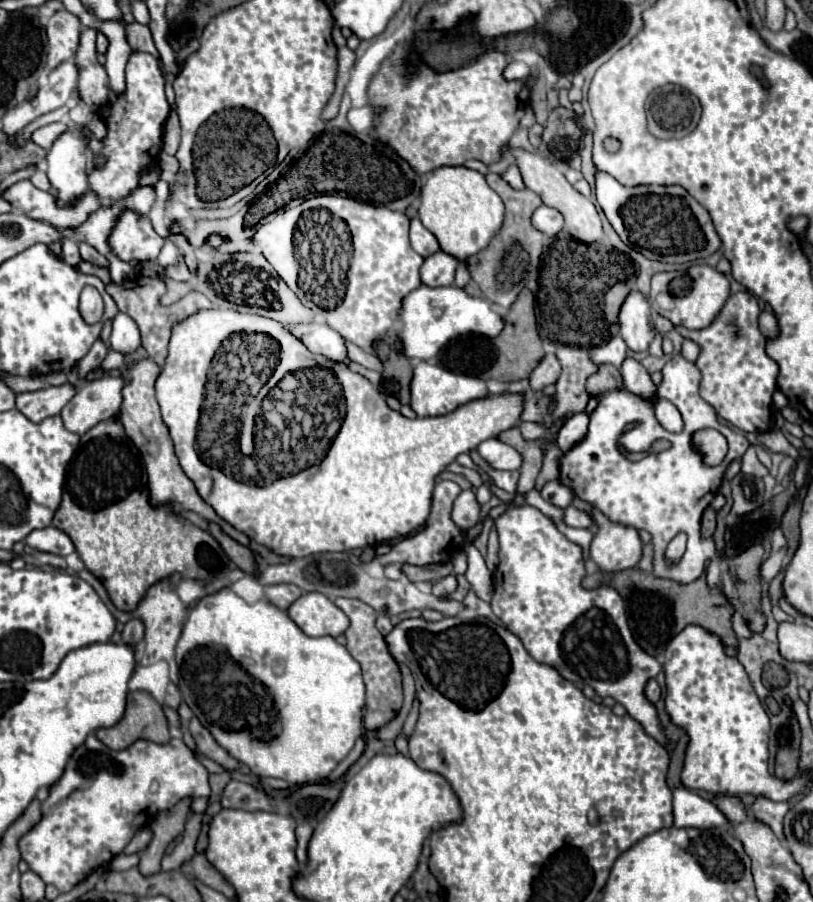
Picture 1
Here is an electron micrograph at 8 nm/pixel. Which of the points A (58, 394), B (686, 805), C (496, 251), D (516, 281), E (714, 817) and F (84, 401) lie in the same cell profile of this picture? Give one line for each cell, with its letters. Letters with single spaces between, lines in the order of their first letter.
A
B E
C D
F

